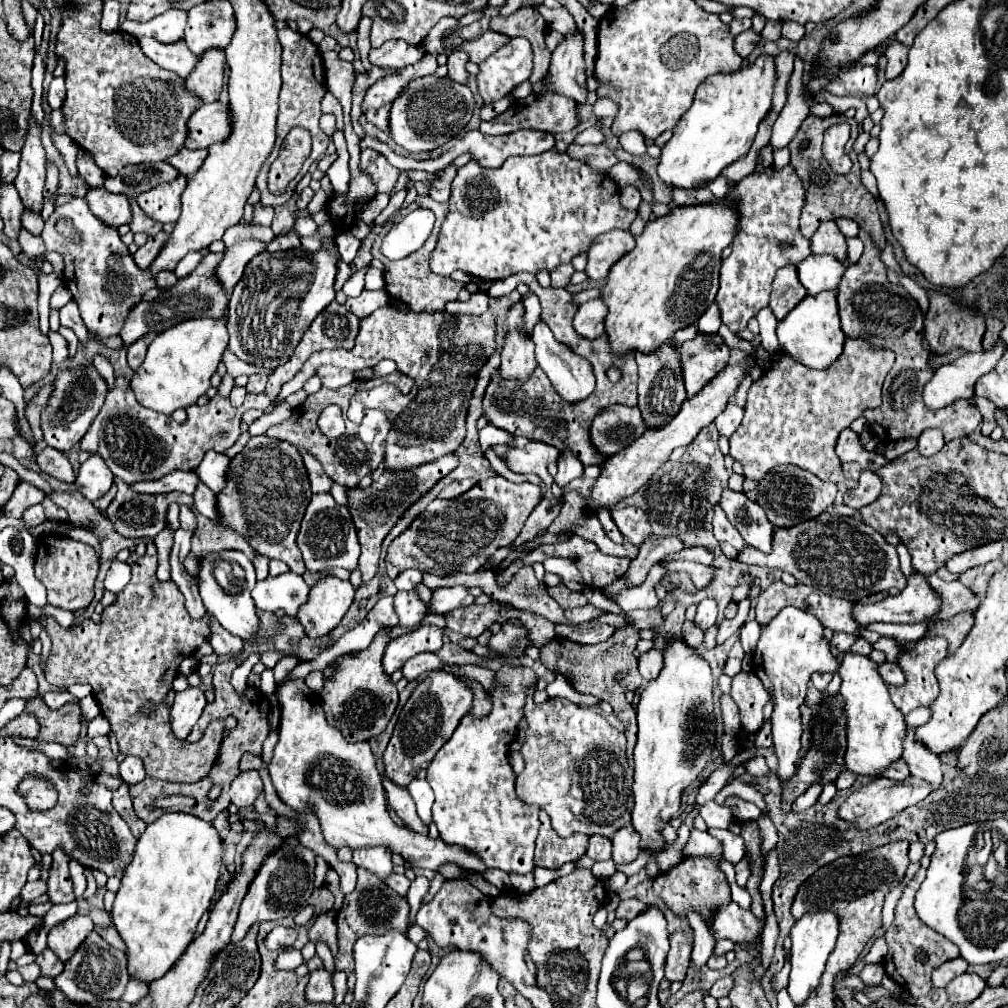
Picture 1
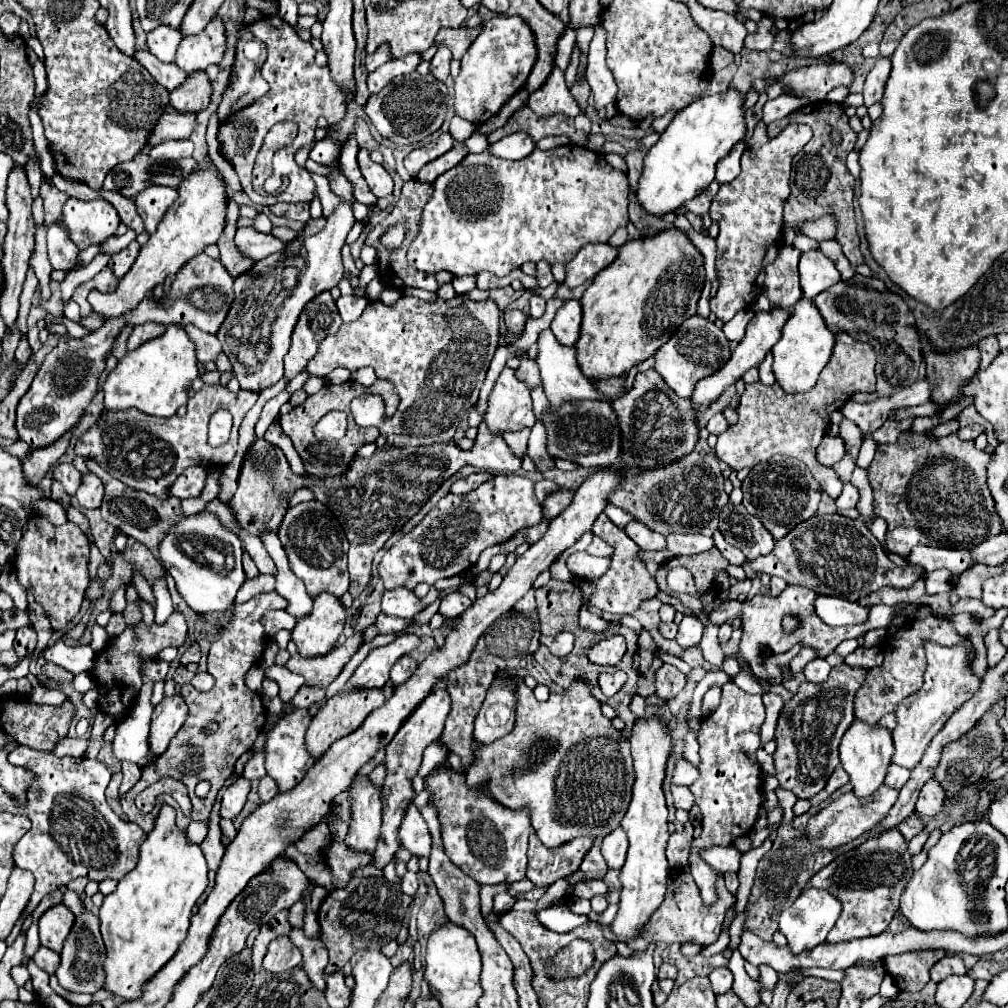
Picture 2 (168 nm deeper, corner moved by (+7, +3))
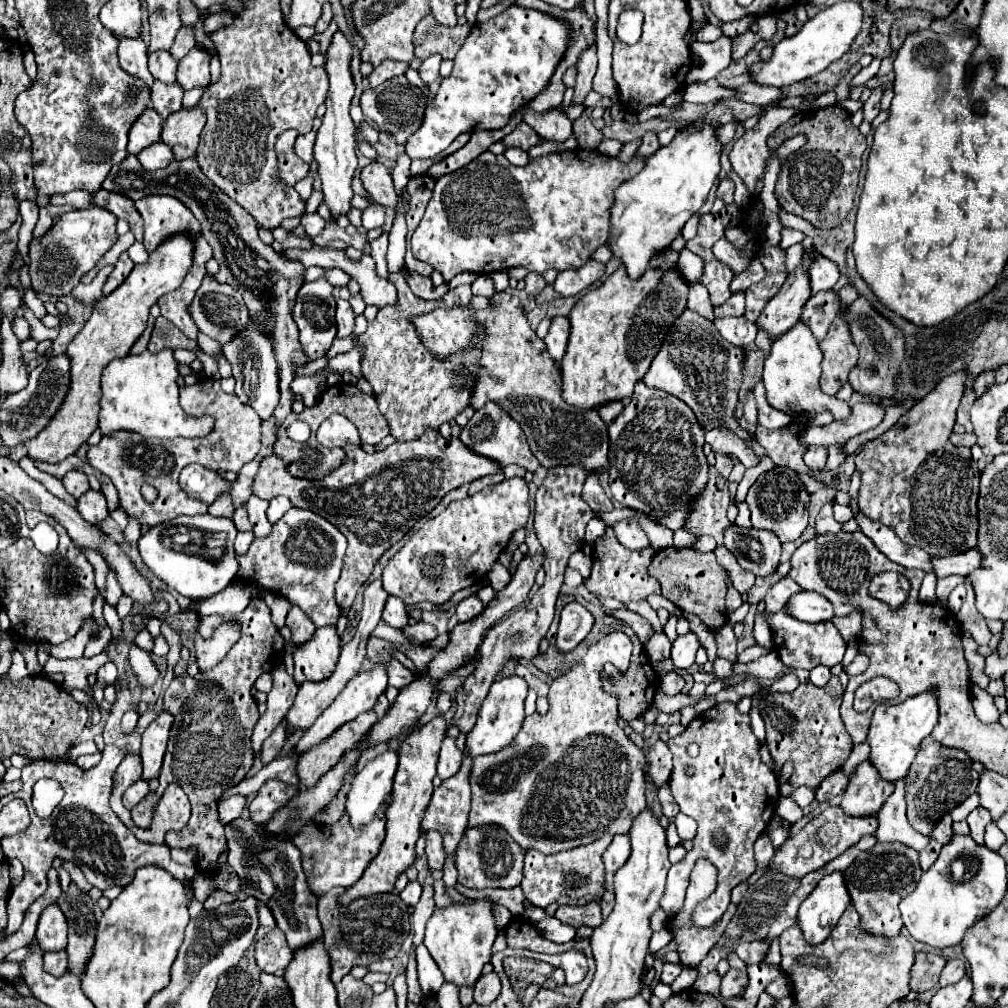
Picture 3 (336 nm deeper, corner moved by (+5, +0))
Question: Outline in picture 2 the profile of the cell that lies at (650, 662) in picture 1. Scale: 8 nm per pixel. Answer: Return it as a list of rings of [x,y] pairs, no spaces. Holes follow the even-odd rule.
[[[663,664],[655,672],[655,694],[665,702],[673,700],[683,690],[683,686],[685,686],[685,674],[679,668]]]

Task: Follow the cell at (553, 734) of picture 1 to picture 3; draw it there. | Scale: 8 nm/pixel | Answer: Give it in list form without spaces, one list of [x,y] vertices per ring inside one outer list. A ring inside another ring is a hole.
[[[623,631],[609,633],[599,643],[591,645],[575,667],[551,683],[547,693],[549,711],[545,715],[533,713],[527,717],[521,735],[517,735],[505,751],[497,751],[497,755],[477,755],[473,759],[469,773],[471,811],[467,827],[497,825],[507,831],[521,849],[535,849],[547,855],[587,845],[605,833],[629,833],[633,819],[645,809],[645,753],[617,725],[617,697],[601,687],[605,663],[615,665],[619,673],[625,675],[629,657],[631,639]]]

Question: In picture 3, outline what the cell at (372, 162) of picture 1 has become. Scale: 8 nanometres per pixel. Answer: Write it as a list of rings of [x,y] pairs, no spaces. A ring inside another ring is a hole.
[[[373,161],[363,167],[361,171],[361,181],[363,187],[373,195],[373,199],[385,207],[395,207],[397,205],[397,193],[393,187],[391,173],[385,165]]]

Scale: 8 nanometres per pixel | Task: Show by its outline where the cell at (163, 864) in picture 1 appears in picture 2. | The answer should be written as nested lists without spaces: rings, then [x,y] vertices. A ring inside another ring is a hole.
[[[163,804],[153,824],[153,830],[143,840],[143,848],[139,848],[139,864],[123,880],[119,880],[115,892],[105,896],[99,912],[101,934],[107,948],[107,960],[103,964],[107,974],[105,990],[115,992],[123,1000],[133,1000],[141,996],[141,986],[173,958],[179,944],[187,938],[191,910],[207,888],[207,872],[209,868],[201,848],[193,844],[187,838],[187,832],[175,824],[175,810],[169,804]]]

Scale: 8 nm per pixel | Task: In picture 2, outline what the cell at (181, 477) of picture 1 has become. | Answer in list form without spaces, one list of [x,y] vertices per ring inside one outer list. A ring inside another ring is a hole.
[[[191,466],[185,468],[183,474],[175,480],[175,484],[167,490],[169,496],[177,496],[177,498],[197,498],[205,486],[205,468],[203,466]]]

